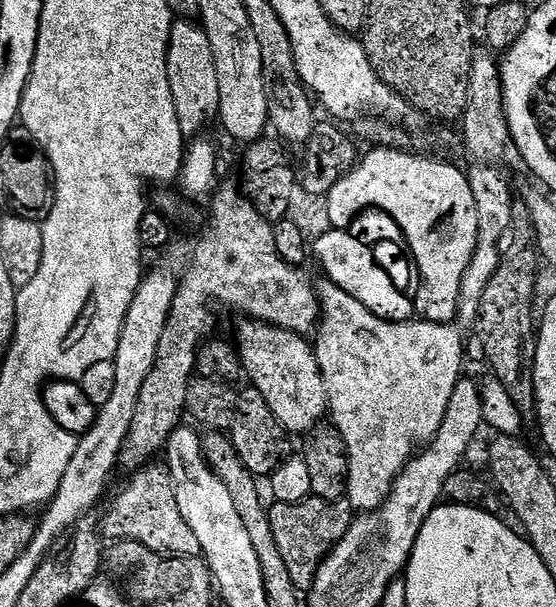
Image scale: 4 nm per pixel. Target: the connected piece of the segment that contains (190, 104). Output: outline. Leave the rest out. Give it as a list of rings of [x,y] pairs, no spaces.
[[[173,21],[166,72],[170,76],[170,96],[174,96],[174,112],[178,112],[180,131],[184,133],[185,139],[195,139],[199,135],[196,133],[220,113],[220,89],[218,68],[214,68],[214,48],[210,48],[208,34],[199,21]]]

